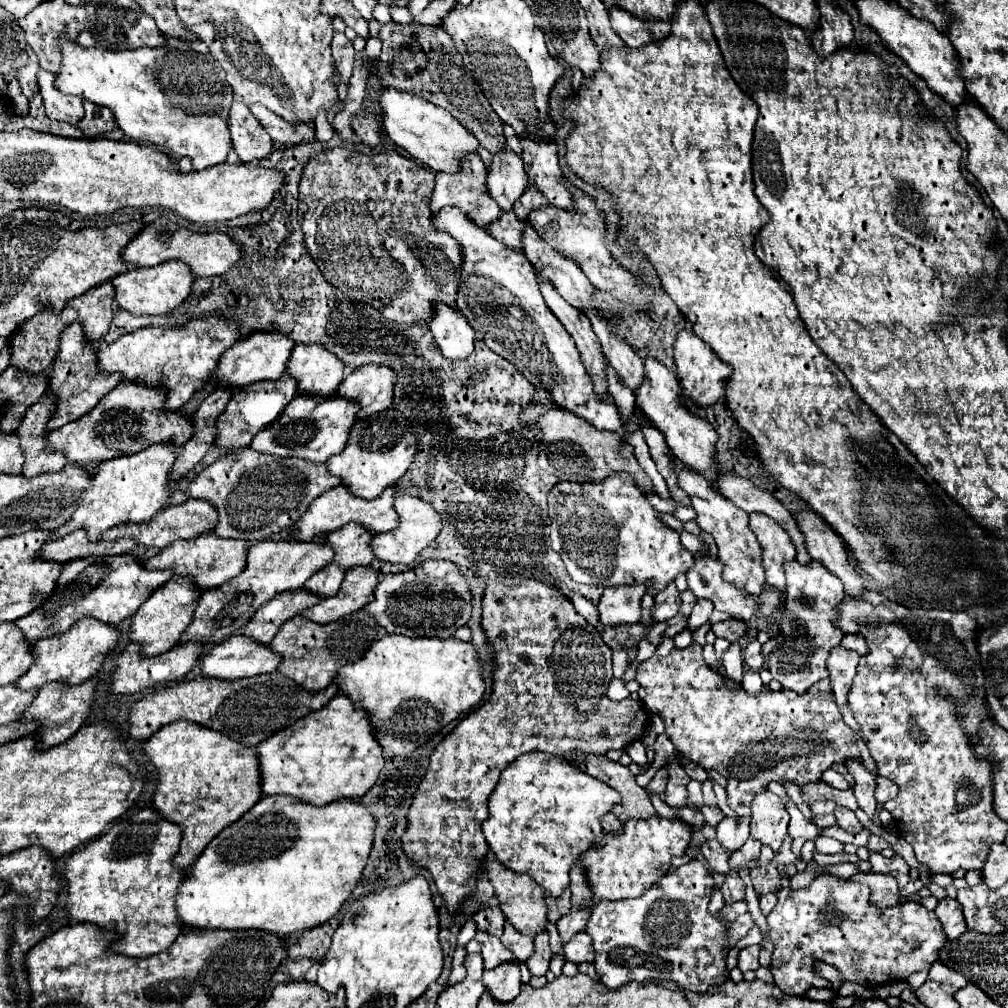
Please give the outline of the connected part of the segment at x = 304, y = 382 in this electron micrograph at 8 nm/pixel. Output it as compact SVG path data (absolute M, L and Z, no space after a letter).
M295 346L287 362L287 370L297 382L297 394L307 392L307 396L333 396L343 380L345 366L341 360L323 346Z

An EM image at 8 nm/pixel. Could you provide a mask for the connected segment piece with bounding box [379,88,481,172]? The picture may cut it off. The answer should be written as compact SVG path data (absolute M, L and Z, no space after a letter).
M387 88L379 96L379 104L385 114L383 128L387 136L407 150L411 158L435 172L459 172L459 164L463 164L463 160L467 160L469 154L475 154L481 146L479 140L475 140L475 134L467 132L467 128L463 128L463 124L459 124L459 120L455 120L447 110L415 94Z

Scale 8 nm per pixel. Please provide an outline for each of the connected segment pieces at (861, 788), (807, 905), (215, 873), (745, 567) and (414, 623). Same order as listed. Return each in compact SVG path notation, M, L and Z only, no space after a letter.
M847 760L845 766L851 772L851 776L855 778L853 792L855 792L855 798L859 802L859 808L863 808L863 812L871 820L875 820L877 818L877 802L875 802L873 794L875 794L875 788L877 788L877 782L875 782L877 776L873 772L869 772L865 768L865 764L859 762L859 760Z
M819 874L807 888L797 892L777 892L779 900L767 922L769 938L775 944L771 974L783 992L803 996L807 988L830 987L828 980L813 972L813 960L835 966L845 982L865 984L867 988L907 980L915 972L927 972L939 960L947 936L943 936L935 912L919 902L901 902L883 912L867 896L867 886L835 874Z
M265 796L237 822L221 830L195 860L177 894L177 916L189 930L261 930L289 936L331 920L357 886L373 844L375 820L357 800L315 808L291 796Z
M671 456L671 468L675 468L679 486L683 488L683 492L687 492L691 506L697 512L697 524L701 526L703 532L713 536L719 548L719 558L725 564L723 578L733 582L739 588L745 588L751 596L757 596L761 586L765 584L765 574L763 574L763 564L761 564L761 546L747 526L749 514L745 514L741 508L735 508L735 504L731 504L731 500L727 500L723 494L719 494L705 476L685 466L679 458Z
M425 560L415 566L411 566L405 572L387 574L375 588L373 602L365 606L371 616L375 616L377 624L387 630L389 634L403 634L409 638L447 638L453 636L455 630L463 624L467 624L471 616L471 592L463 576L459 574L457 566L447 560Z

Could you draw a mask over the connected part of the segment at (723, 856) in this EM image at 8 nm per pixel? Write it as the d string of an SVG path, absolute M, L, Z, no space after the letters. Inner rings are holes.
M707 840L701 846L701 852L707 858L707 864L709 864L711 870L717 870L721 874L727 874L731 870L729 868L729 856L731 856L731 852L727 852L727 848L719 846L715 840Z

